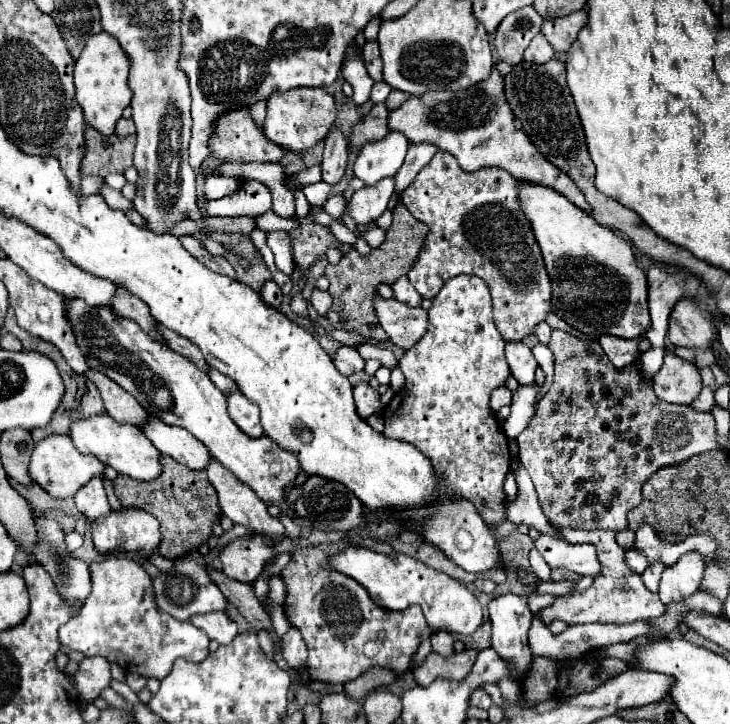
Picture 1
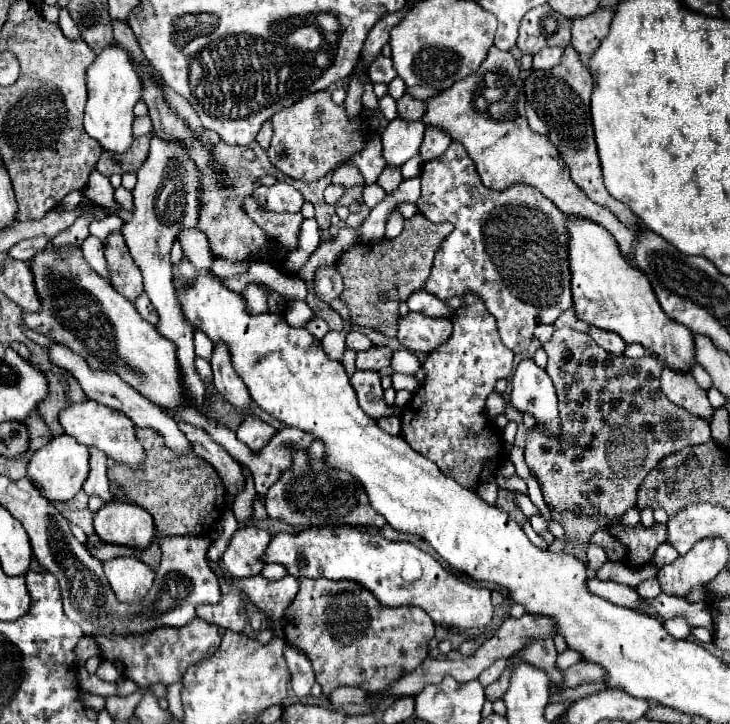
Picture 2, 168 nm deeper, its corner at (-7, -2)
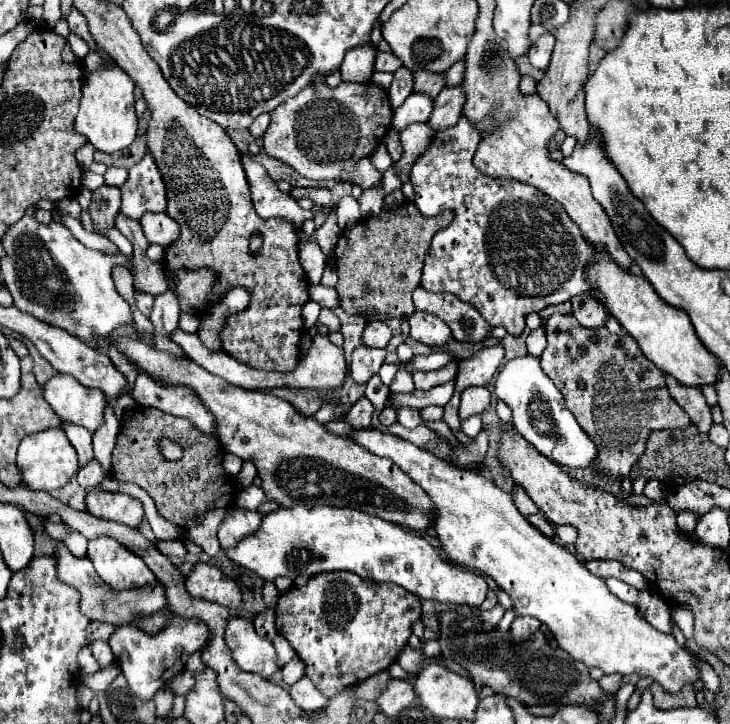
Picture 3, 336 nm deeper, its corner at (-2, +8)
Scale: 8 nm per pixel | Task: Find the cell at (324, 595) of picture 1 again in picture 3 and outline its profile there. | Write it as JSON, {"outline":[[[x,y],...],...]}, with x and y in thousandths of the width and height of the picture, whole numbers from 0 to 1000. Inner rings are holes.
{"outline":[[[448,790],[448,793],[434,793],[434,796],[429,796],[429,798],[421,804],[421,809],[415,809],[415,812],[407,812],[407,809],[404,809],[404,812],[393,815],[390,820],[385,820],[382,829],[379,829],[379,843],[377,843],[377,859],[379,859],[382,876],[401,892],[401,898],[407,901],[407,906],[412,909],[412,914],[418,917],[418,934],[426,936],[429,945],[432,945],[448,964],[456,964],[456,961],[462,961],[464,956],[470,956],[475,948],[489,945],[489,942],[495,942],[495,939],[500,939],[500,936],[505,936],[505,934],[511,934],[511,931],[516,931],[516,928],[522,928],[522,925],[530,925],[530,923],[547,909],[549,898],[552,898],[555,890],[558,890],[558,881],[563,878],[563,862],[566,862],[568,856],[574,856],[574,854],[577,854],[577,834],[574,834],[574,826],[571,826],[568,820],[563,820],[563,818],[558,818],[555,812],[547,812],[544,807],[536,807],[536,804],[519,807],[519,804],[497,801],[497,798],[492,798],[489,793],[481,793],[481,790]]]}

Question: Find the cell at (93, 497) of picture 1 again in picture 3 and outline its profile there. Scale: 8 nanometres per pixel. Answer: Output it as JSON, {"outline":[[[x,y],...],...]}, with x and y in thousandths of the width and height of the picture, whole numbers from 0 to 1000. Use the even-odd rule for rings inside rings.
{"outline":[[[86,583],[84,586],[97,616],[103,619],[105,630],[108,630],[108,644],[116,644],[127,635],[127,616],[125,616],[125,597],[114,588],[105,588],[105,586],[92,586]]]}

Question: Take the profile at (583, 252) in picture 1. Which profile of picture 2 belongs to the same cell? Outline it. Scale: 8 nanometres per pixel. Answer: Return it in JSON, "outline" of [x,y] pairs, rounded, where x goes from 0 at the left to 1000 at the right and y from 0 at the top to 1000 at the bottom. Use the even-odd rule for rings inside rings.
{"outline":[[[775,298],[775,318],[789,439],[805,450],[844,459],[858,475],[879,475],[923,511],[942,514],[951,503],[948,459],[907,431],[888,384],[879,373],[860,365],[838,323],[811,304],[781,298]]]}

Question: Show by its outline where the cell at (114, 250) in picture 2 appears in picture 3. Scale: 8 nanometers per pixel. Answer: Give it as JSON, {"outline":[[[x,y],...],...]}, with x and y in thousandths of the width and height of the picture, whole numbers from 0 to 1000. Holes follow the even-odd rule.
{"outline":[[[138,257],[127,265],[125,282],[122,282],[122,296],[133,312],[155,312],[158,298],[166,285],[166,262],[155,257]]]}

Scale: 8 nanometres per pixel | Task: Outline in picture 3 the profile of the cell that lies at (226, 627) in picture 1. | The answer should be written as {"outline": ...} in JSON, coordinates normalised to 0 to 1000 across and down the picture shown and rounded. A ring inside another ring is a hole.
{"outline":[[[270,776],[262,793],[253,798],[253,809],[262,818],[262,823],[305,834],[314,843],[322,843],[330,834],[330,815],[325,804],[308,796],[292,779]]]}

